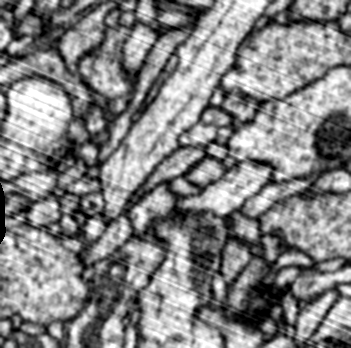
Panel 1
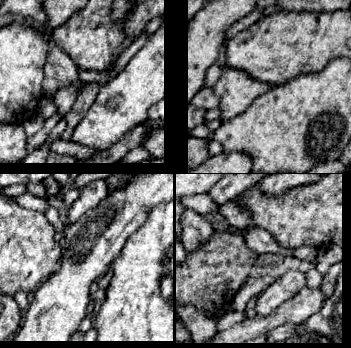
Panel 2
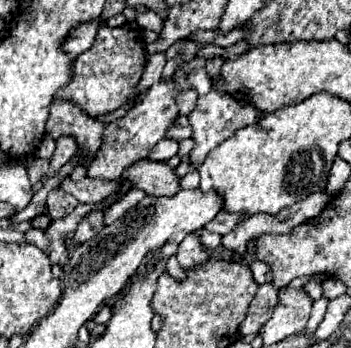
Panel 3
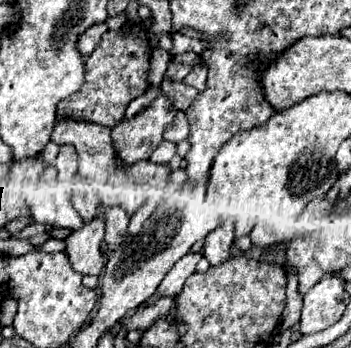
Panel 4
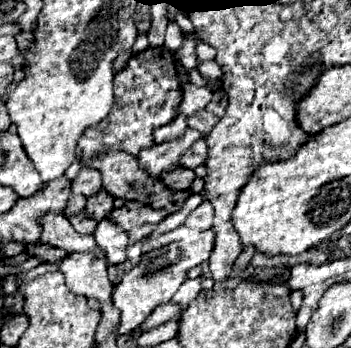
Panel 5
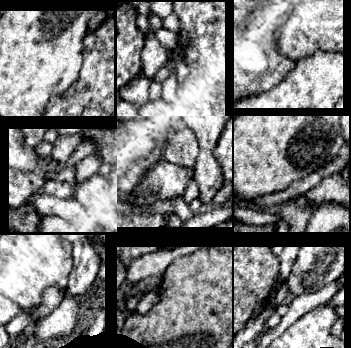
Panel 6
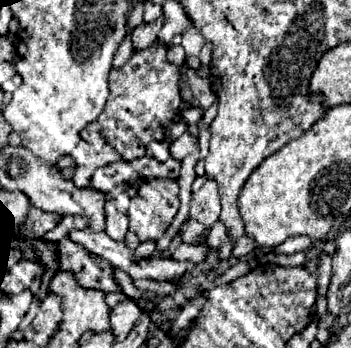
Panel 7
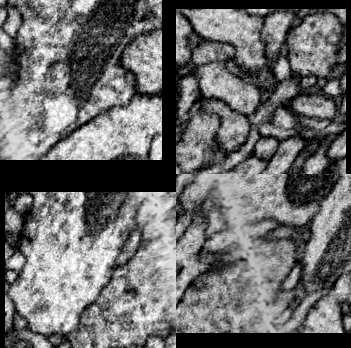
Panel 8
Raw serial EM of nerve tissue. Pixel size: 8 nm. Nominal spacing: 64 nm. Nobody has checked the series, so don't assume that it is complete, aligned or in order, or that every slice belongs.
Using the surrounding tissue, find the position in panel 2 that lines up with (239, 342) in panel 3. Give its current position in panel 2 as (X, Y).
(238, 309)

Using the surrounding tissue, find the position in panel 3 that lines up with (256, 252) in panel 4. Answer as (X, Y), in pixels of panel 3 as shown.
(228, 251)

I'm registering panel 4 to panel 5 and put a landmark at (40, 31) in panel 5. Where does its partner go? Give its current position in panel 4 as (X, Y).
(16, 6)

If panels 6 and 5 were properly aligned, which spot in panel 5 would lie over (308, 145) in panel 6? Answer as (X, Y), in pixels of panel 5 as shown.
(326, 209)

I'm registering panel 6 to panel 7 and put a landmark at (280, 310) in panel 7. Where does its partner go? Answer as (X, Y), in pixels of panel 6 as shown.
(245, 282)

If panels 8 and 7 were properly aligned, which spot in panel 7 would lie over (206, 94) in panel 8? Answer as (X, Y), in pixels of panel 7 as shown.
(57, 270)

